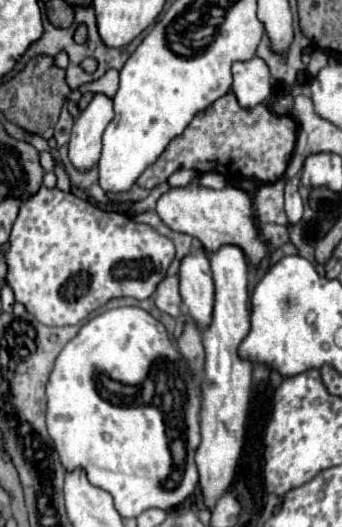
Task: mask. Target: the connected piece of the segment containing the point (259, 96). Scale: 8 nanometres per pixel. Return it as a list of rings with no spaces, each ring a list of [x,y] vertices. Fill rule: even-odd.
[[[263,59],[233,63],[233,93],[241,107],[255,107],[273,93],[271,73]]]

